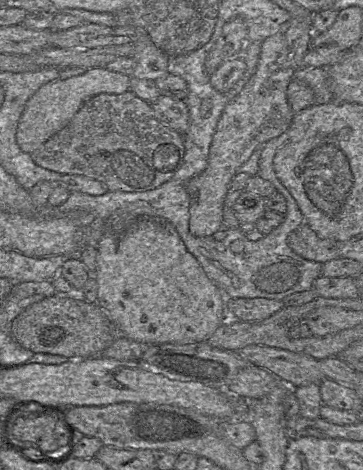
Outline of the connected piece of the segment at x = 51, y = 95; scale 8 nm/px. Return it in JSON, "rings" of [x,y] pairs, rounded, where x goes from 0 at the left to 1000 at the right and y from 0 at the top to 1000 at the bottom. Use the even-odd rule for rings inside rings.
{"rings":[[[289,143],[245,145],[234,155],[182,170],[149,170],[116,181],[74,215],[52,255],[44,300],[77,328],[105,319],[138,291],[196,257],[226,221],[251,206],[292,200],[336,200],[358,191],[358,162],[309,153]]]}

